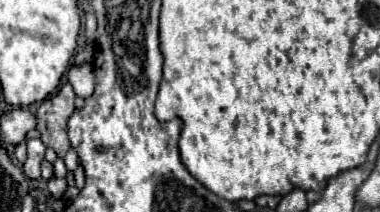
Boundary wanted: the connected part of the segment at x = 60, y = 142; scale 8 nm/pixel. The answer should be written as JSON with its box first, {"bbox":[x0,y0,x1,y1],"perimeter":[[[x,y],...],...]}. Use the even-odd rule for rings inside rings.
{"bbox":[36,82,74,158],"perimeter":[[[66,82],[56,96],[46,98],[38,108],[36,108],[36,118],[38,118],[38,132],[40,140],[52,148],[58,158],[64,158],[64,154],[70,150],[70,140],[68,140],[68,118],[74,112],[74,90]]]}

